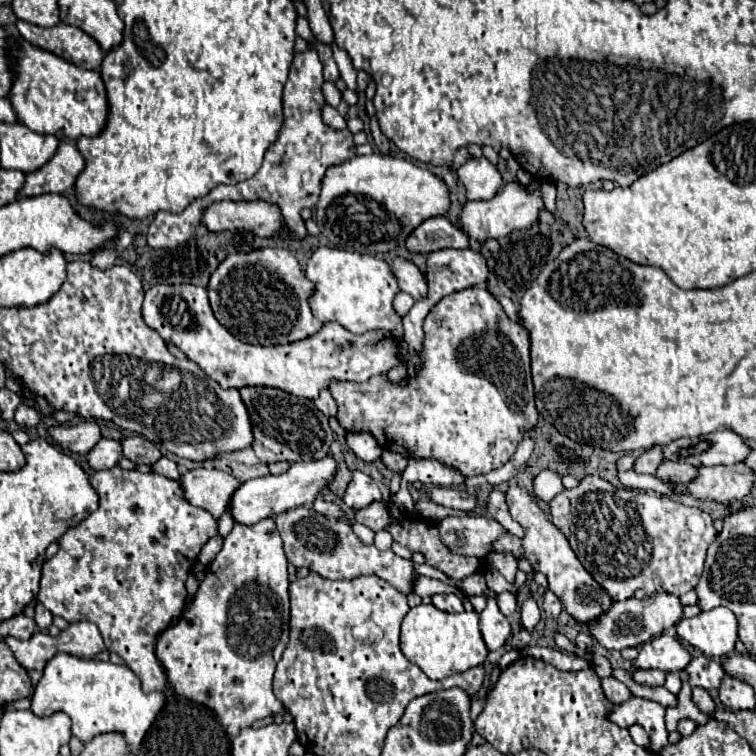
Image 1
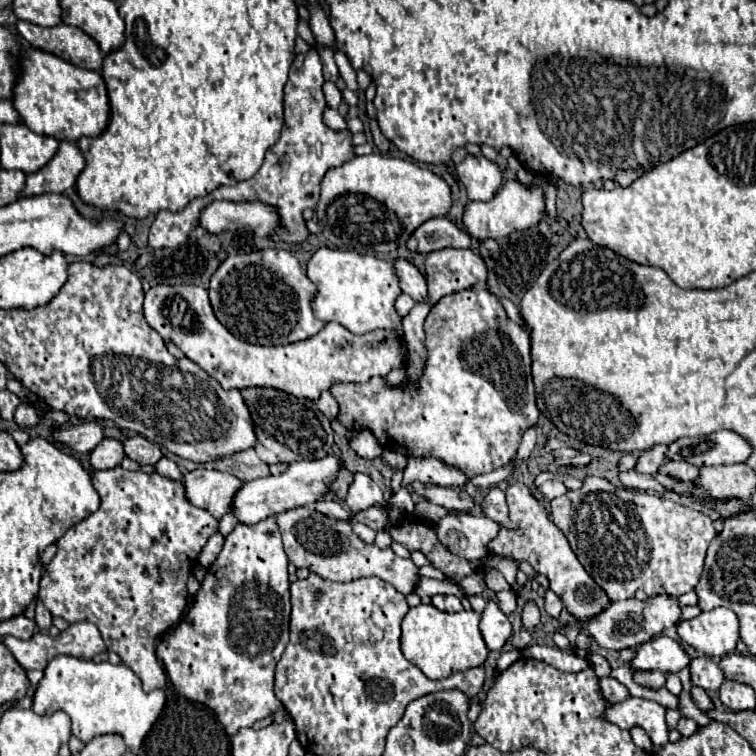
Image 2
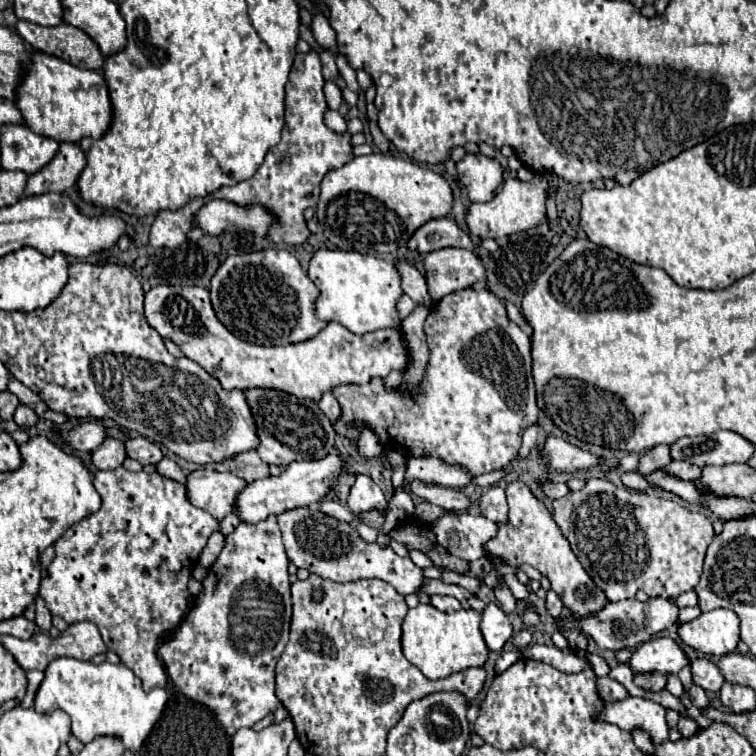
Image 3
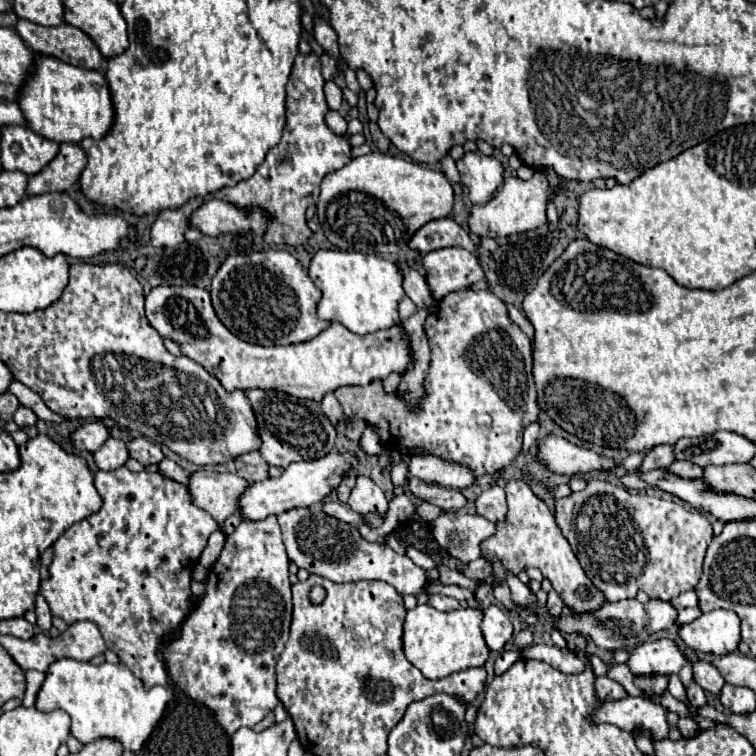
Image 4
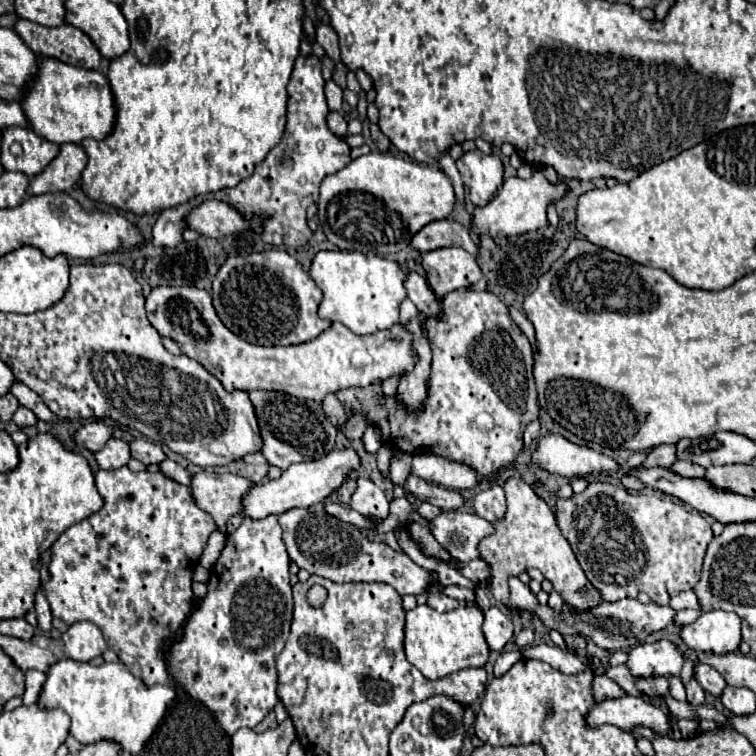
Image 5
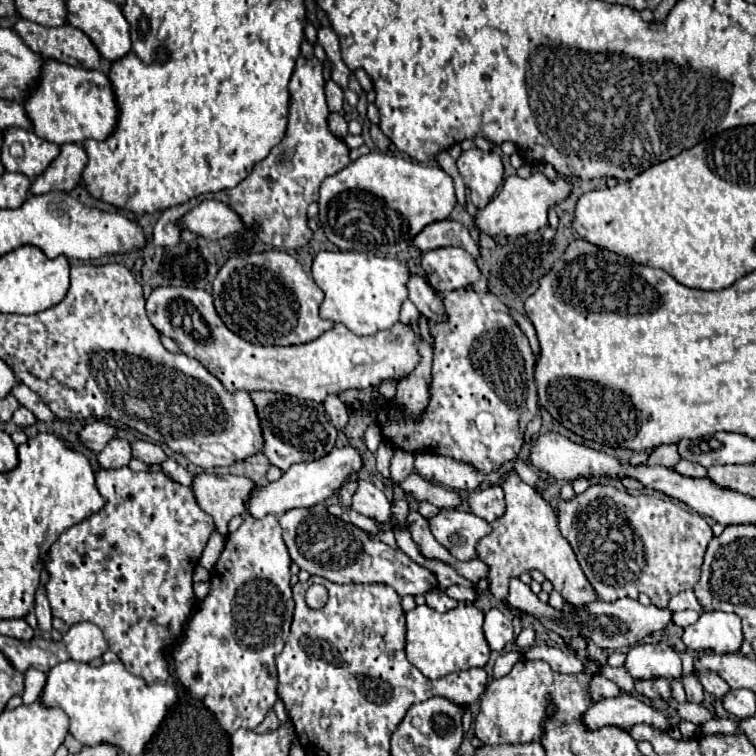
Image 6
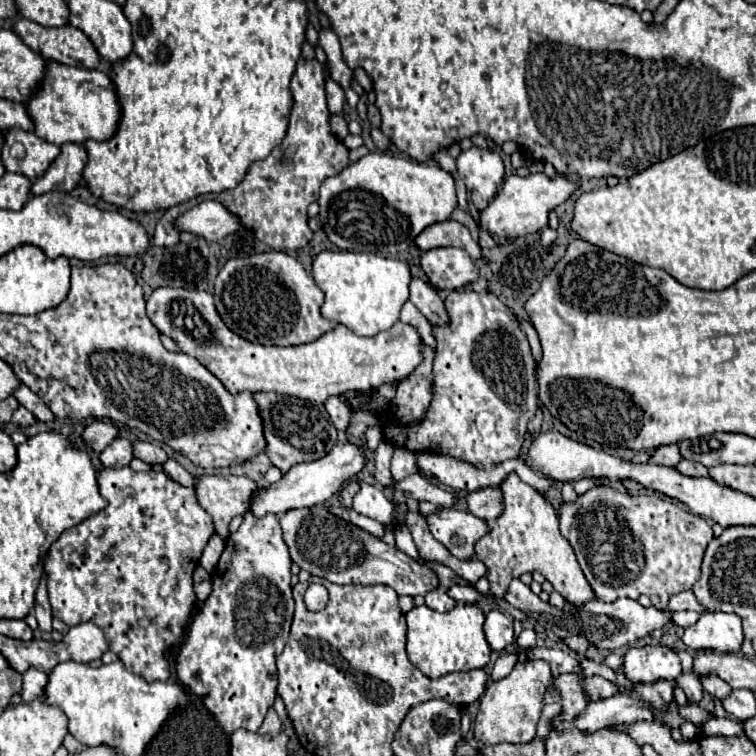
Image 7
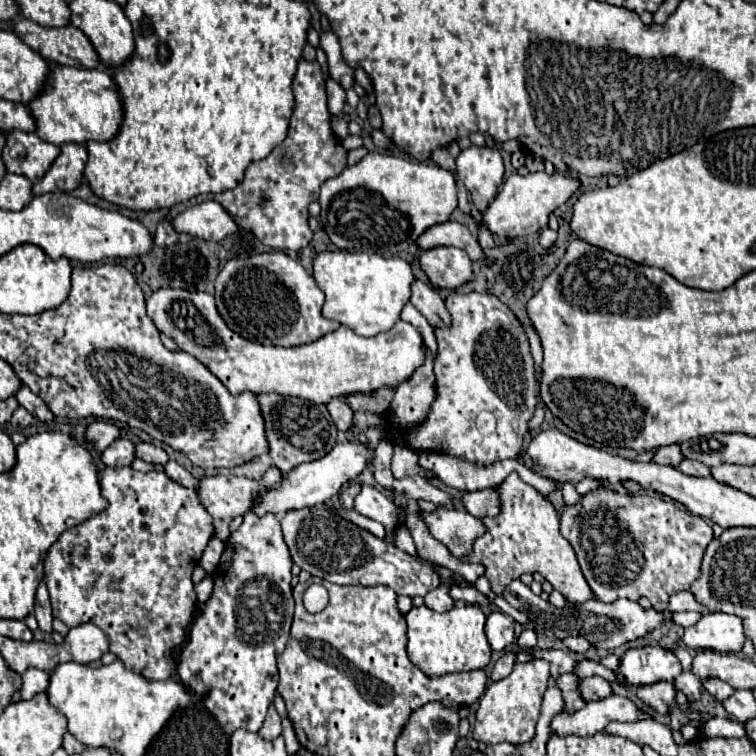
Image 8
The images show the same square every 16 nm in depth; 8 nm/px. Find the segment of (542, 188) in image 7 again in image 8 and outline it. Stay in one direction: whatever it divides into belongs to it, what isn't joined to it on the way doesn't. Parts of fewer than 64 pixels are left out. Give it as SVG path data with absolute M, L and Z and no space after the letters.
M544 170L528 172L526 176L512 174L506 178L490 208L484 212L484 224L492 234L506 236L506 238L534 234L548 224L550 212L554 212L558 206L568 202L568 198L574 196L580 188L582 182L578 178L572 178L570 174L562 174L562 172L554 172L550 176Z

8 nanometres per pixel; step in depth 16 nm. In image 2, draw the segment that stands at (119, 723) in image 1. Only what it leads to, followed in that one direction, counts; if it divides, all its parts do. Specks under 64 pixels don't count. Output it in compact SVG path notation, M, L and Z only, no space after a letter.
M56 656L44 670L44 678L34 694L34 712L50 714L64 710L72 718L72 734L84 744L102 734L118 734L124 738L126 748L140 748L160 712L164 710L166 690L156 688L152 692L142 690L142 682L124 664L78 660L72 656Z

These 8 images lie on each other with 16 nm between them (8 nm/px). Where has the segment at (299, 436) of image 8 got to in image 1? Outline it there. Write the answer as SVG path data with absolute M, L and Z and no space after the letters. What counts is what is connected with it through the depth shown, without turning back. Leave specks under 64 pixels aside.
M248 386L240 388L242 400L250 412L254 428L254 452L266 462L312 462L328 456L330 444L334 442L334 432L328 418L306 398L296 398L278 388Z

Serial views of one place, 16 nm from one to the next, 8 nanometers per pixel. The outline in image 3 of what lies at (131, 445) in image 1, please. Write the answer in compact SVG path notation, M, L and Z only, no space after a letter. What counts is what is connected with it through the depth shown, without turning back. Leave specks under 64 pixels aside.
M136 436L136 438L128 440L128 442L126 442L126 450L128 450L128 458L138 460L142 466L158 464L158 462L164 458L160 446L154 444L154 442L148 442L148 440L142 438L142 436Z

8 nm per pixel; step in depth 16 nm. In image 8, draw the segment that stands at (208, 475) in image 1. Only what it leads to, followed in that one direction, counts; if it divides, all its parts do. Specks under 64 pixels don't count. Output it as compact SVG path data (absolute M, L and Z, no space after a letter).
M208 476L200 480L200 500L214 518L216 538L226 542L230 536L230 522L234 516L252 512L260 496L268 488L244 476Z

